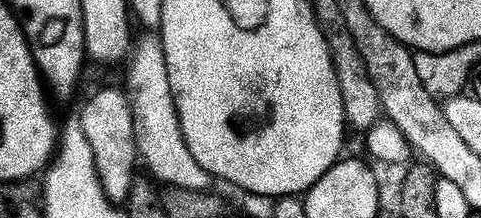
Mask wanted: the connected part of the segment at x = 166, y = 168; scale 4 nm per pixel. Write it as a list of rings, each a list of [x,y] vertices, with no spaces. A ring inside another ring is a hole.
[[[157,37],[144,38],[135,46],[126,66],[124,88],[133,114],[134,144],[138,147],[141,163],[146,163],[145,171],[155,181],[163,180],[162,184],[171,188],[209,189],[212,184],[210,172],[192,158],[192,150],[188,150],[178,125],[178,111],[168,83],[167,63]]]

